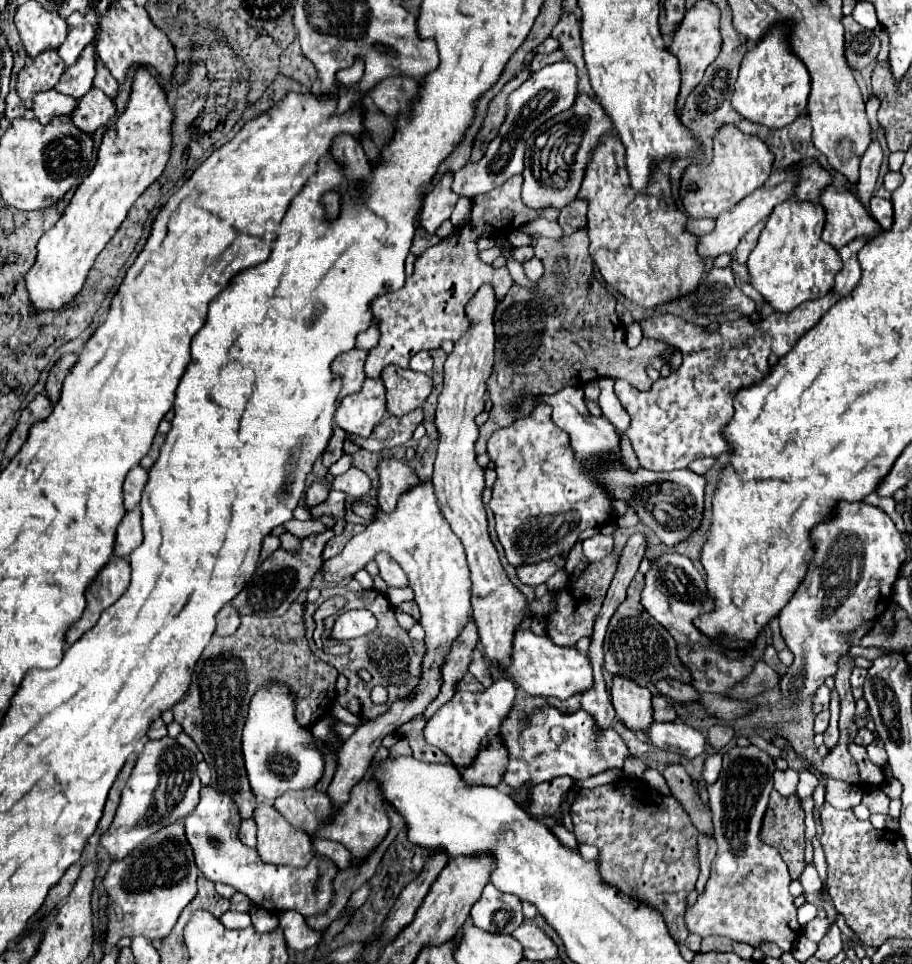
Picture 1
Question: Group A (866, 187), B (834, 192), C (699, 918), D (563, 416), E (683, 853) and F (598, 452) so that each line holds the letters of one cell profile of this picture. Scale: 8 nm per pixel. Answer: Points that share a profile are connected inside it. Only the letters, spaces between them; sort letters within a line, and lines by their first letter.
A
B
C
D F
E

